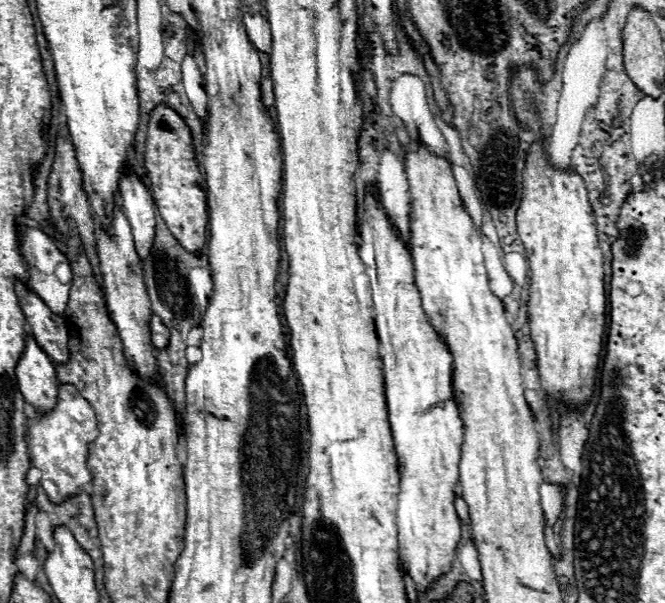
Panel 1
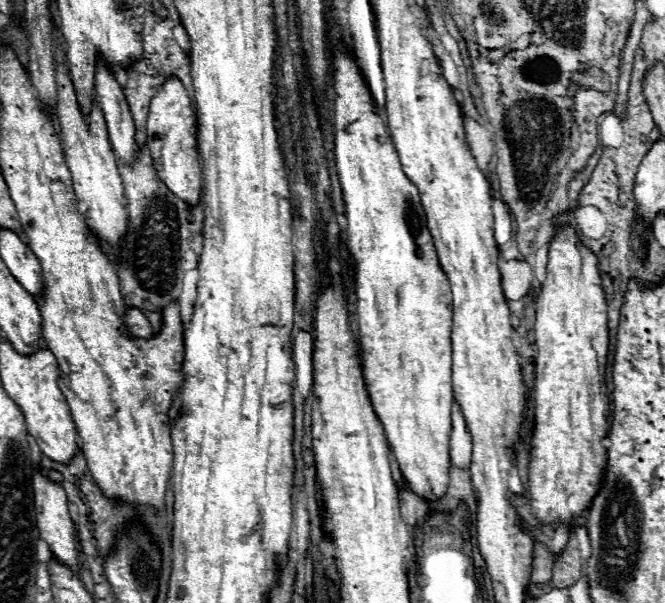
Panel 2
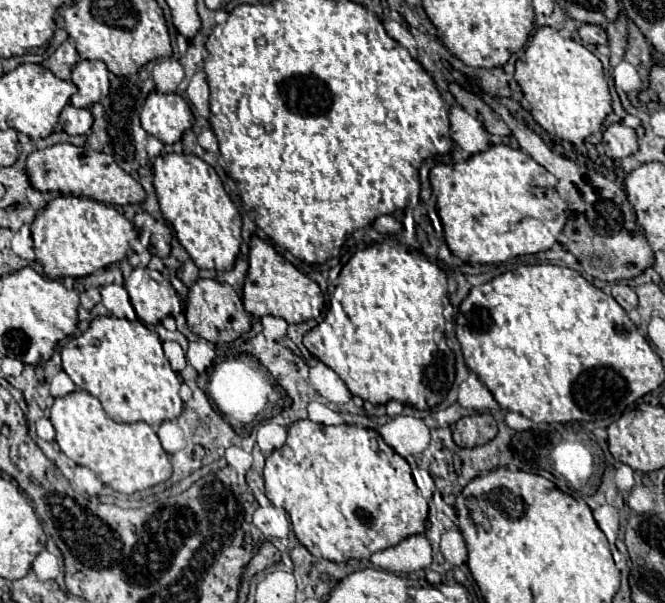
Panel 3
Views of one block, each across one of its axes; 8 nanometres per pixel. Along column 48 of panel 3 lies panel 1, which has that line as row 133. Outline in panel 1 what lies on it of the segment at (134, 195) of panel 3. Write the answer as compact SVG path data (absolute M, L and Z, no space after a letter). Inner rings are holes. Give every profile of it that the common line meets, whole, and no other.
M158 104L148 120L146 150L144 150L146 176L150 180L150 192L170 232L188 252L200 252L206 244L206 180L200 172L192 132L186 122L168 104Z

